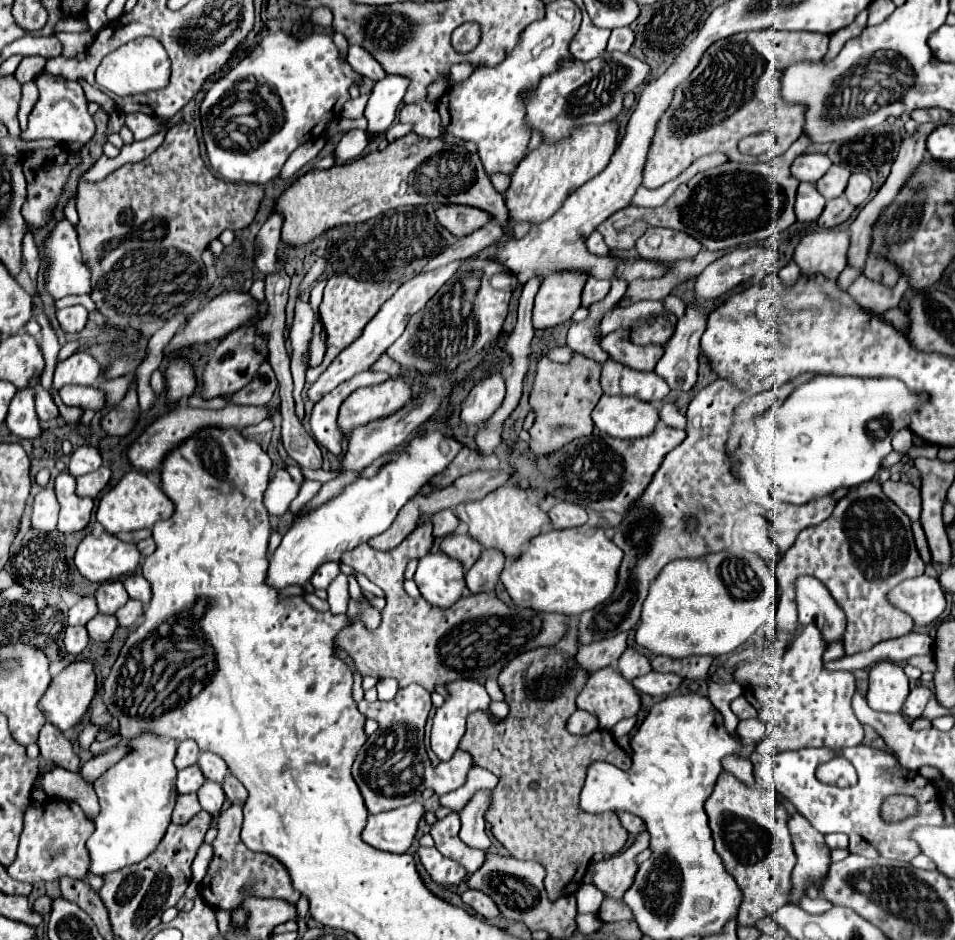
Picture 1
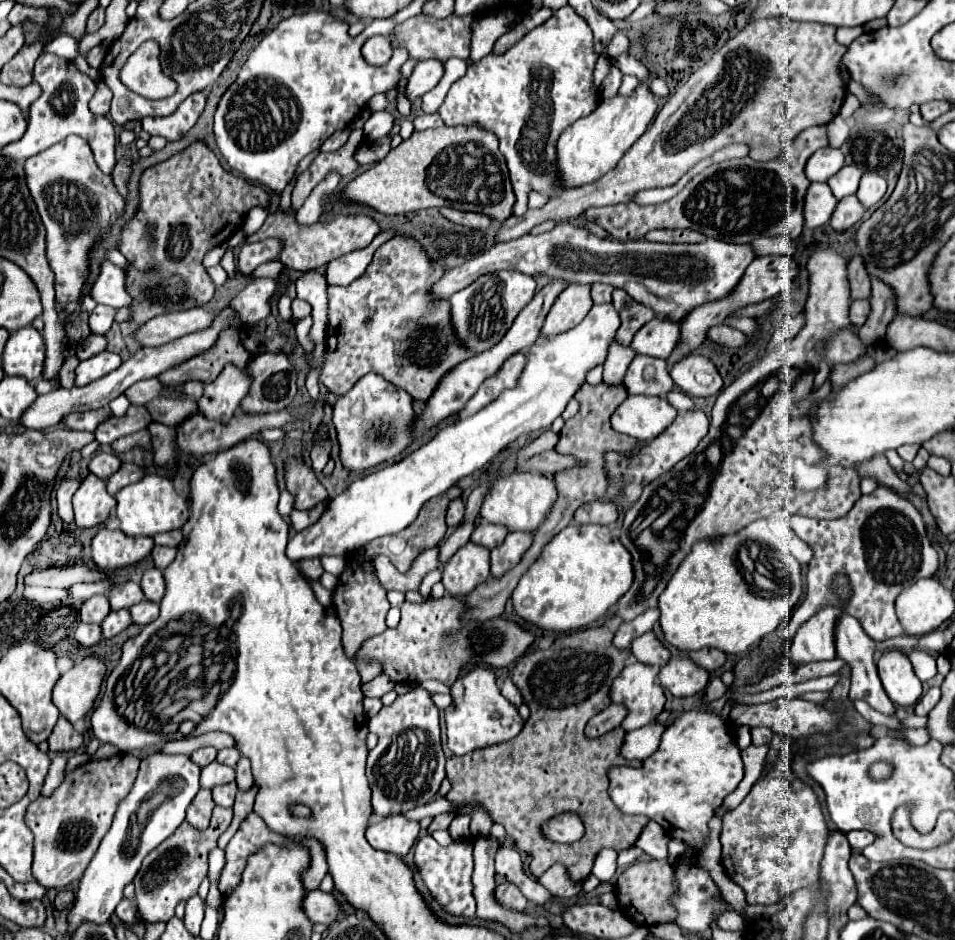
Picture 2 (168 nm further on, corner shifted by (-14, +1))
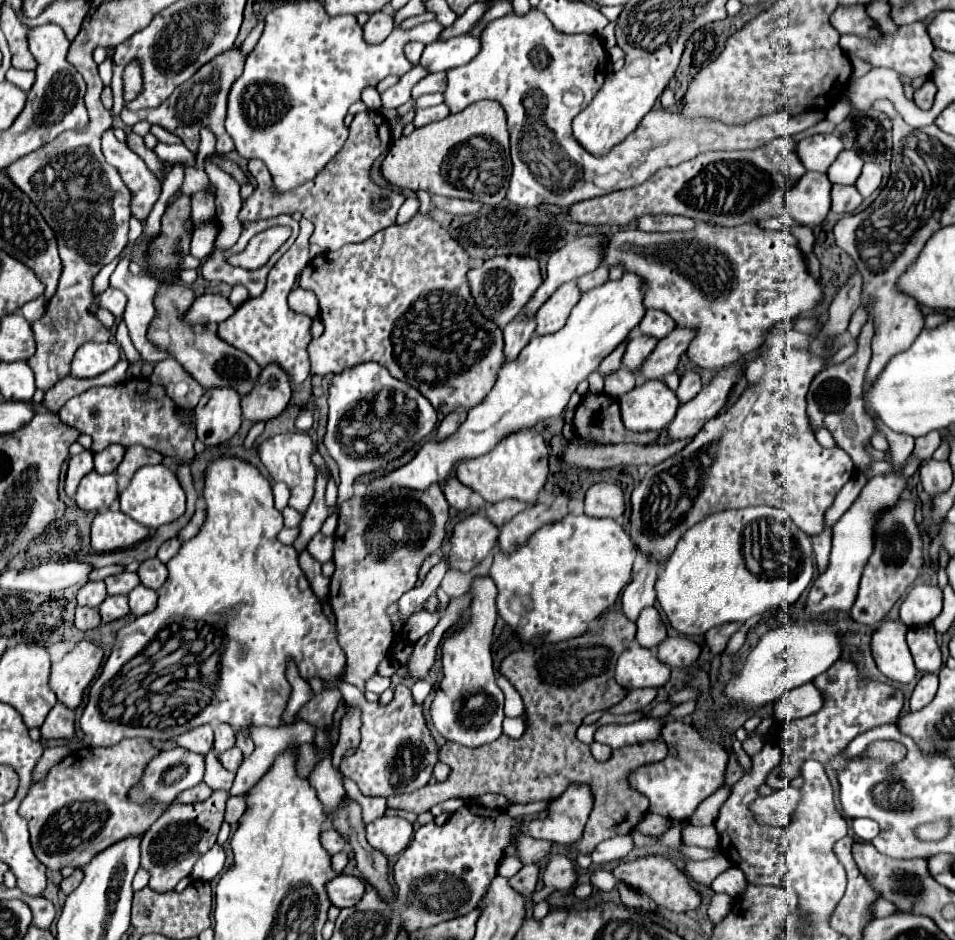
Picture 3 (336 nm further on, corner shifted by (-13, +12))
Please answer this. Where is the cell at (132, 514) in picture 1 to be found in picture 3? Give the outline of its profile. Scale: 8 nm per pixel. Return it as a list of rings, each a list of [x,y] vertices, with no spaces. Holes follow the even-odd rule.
[[[150,465],[150,467],[138,469],[136,475],[132,477],[130,485],[120,493],[120,509],[134,521],[138,521],[150,529],[158,529],[160,525],[172,523],[184,515],[186,495],[178,483],[176,475],[168,467]]]

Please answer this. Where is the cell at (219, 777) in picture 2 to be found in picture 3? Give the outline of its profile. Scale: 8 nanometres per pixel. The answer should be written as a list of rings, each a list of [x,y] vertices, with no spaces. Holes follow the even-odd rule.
[[[234,747],[234,749],[226,751],[226,753],[220,753],[220,755],[218,755],[218,759],[222,761],[222,765],[224,765],[228,771],[236,773],[236,771],[238,771],[238,767],[240,767],[240,763],[244,761],[244,755],[242,755],[242,751],[240,751],[238,747]]]

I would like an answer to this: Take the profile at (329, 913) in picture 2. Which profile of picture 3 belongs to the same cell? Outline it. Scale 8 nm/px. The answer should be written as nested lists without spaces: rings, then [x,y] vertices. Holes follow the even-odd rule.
[[[338,875],[334,881],[328,885],[328,893],[332,899],[332,905],[336,907],[352,907],[356,905],[366,891],[366,883],[354,875]]]

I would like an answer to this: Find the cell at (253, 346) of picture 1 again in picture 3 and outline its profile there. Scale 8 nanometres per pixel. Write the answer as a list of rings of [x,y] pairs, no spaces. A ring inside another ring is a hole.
[[[208,389],[196,411],[198,441],[208,447],[222,445],[240,429],[240,397],[234,389]]]

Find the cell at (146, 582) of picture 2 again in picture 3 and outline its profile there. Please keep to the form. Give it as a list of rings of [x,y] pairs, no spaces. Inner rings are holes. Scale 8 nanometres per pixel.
[[[154,557],[154,559],[146,559],[146,561],[140,563],[138,575],[140,575],[142,585],[146,585],[146,587],[150,587],[150,589],[156,591],[156,589],[160,589],[162,583],[166,581],[168,569],[166,569],[166,565],[164,565],[162,561],[158,561],[158,559]]]

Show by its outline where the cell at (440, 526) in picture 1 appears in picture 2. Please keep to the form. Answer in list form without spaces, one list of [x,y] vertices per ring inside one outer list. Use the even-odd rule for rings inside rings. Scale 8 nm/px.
[[[461,498],[453,500],[453,502],[449,504],[449,510],[447,510],[447,524],[449,524],[451,528],[457,528],[457,526],[463,522],[463,514],[465,514],[465,504],[463,504],[463,500],[461,500]]]

